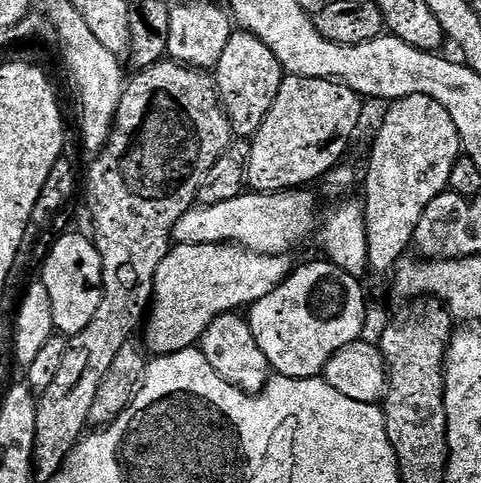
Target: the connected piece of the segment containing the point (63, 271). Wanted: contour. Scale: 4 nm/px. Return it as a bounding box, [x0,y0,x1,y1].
[39,230,103,338]

